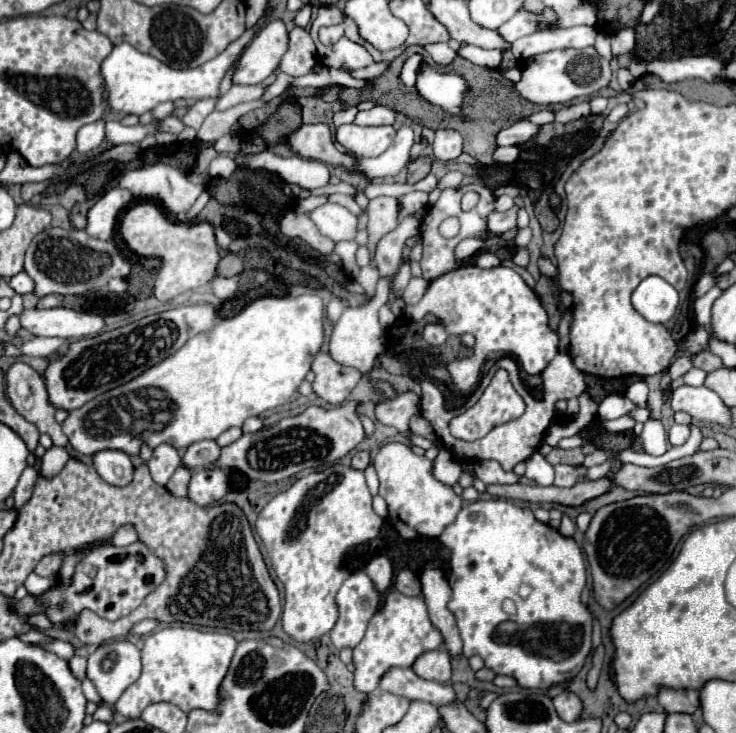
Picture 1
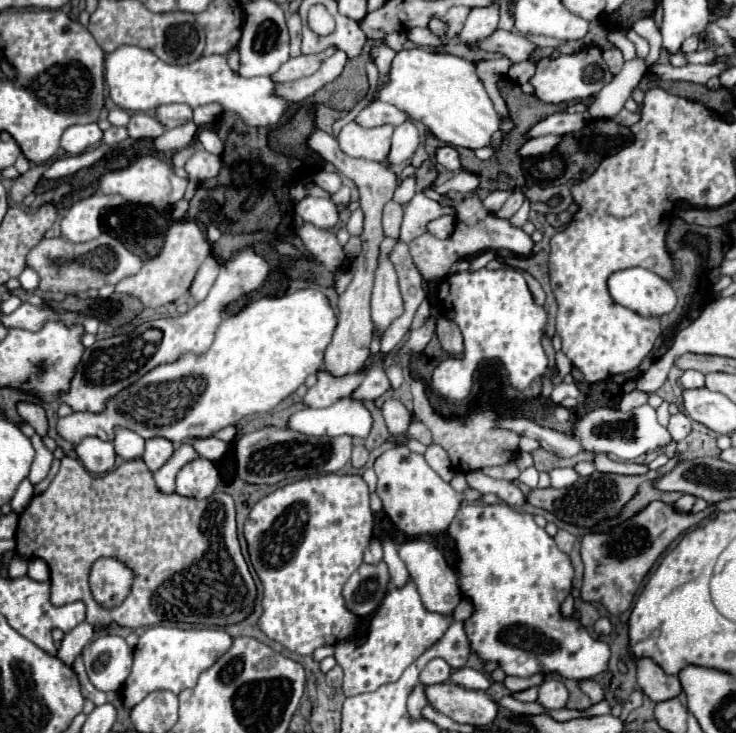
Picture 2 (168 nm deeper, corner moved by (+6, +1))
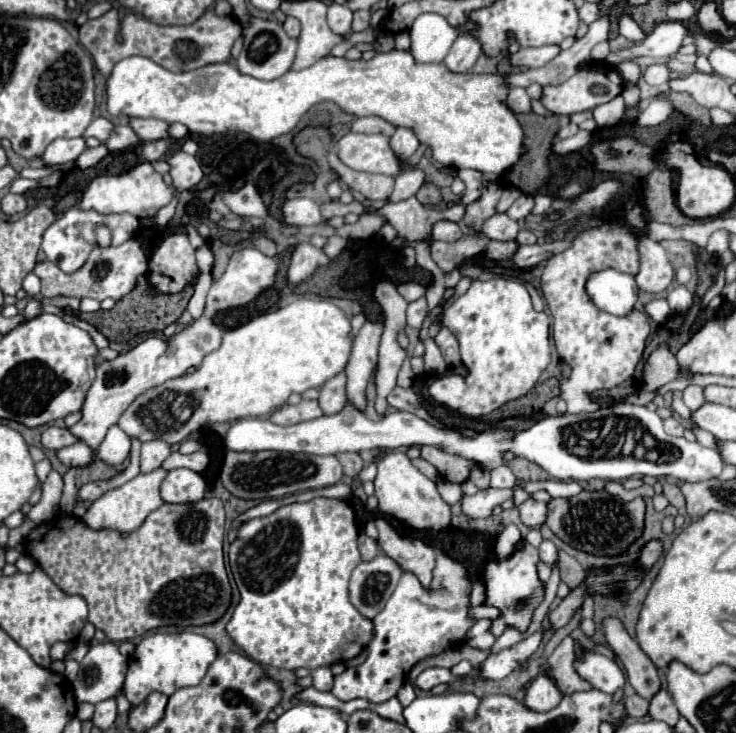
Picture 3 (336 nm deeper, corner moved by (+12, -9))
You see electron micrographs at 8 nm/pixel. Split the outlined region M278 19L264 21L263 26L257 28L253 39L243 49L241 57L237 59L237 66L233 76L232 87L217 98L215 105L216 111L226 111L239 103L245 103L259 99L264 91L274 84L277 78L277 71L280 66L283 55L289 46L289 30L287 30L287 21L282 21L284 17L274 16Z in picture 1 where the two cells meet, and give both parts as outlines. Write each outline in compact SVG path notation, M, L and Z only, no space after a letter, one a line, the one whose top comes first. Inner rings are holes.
M274 16L278 19L264 21L263 26L257 28L253 39L243 49L241 57L237 59L237 66L233 76L233 84L238 85L257 85L268 76L277 73L283 55L289 46L289 30L287 30L287 21L282 21L284 17Z
M273 74L264 79L261 83L257 85L238 85L232 84L232 87L224 94L224 96L219 96L217 98L217 103L215 105L216 111L226 111L239 103L245 103L259 99L264 91L274 84L277 78L277 74Z

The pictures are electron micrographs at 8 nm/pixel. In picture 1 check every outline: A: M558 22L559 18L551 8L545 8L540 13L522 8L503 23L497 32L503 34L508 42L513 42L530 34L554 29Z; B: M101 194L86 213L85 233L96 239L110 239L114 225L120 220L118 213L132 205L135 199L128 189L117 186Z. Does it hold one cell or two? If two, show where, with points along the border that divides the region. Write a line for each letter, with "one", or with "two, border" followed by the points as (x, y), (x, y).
A: one
B: one

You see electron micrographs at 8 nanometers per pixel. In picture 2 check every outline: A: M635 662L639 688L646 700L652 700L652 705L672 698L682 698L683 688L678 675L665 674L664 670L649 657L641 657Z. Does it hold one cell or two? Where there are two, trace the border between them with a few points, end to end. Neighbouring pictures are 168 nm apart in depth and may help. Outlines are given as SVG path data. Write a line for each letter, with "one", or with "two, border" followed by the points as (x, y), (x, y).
A: one

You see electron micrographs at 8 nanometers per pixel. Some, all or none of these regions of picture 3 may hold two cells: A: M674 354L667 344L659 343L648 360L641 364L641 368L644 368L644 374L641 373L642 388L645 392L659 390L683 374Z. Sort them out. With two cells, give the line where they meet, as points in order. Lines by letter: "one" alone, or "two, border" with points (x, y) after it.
A: one

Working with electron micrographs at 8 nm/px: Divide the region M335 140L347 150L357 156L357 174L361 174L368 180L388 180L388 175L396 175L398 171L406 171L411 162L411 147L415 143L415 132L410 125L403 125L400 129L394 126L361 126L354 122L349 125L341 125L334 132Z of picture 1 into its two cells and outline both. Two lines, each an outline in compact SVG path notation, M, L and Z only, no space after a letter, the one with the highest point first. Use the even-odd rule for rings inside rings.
M354 122L341 125L334 132L335 140L357 158L379 157L394 141L394 126L361 126Z
M410 125L397 129L394 141L379 157L357 158L357 174L368 180L388 180L388 175L396 175L398 171L406 171L411 162L411 147L415 143L415 132Z

